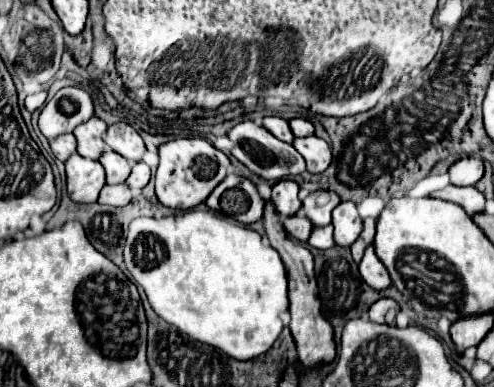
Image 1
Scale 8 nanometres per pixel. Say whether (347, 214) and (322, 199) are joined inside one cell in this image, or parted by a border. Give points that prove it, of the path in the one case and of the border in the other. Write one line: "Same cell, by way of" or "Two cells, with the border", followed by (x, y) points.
Two cells, with the border (332, 224), (332, 211), (342, 201)

